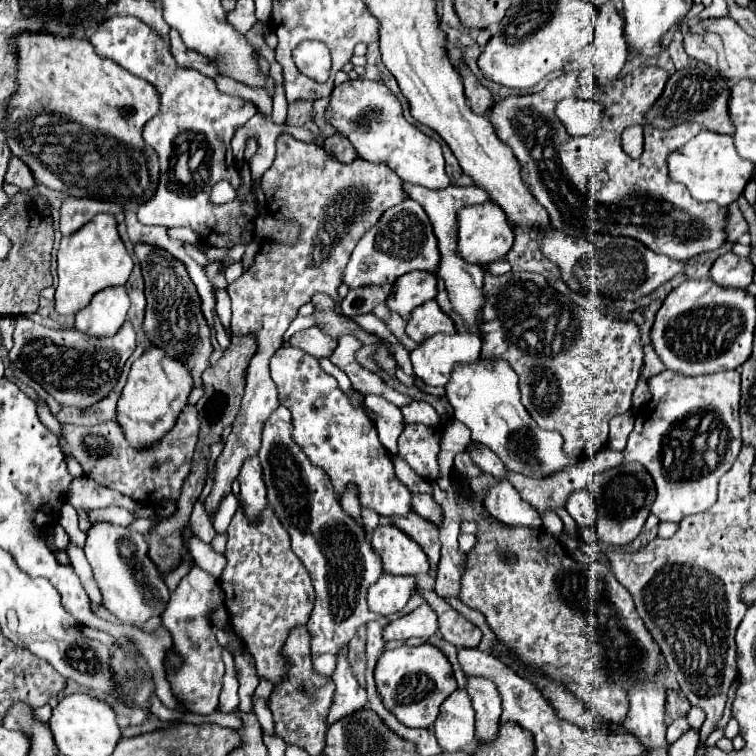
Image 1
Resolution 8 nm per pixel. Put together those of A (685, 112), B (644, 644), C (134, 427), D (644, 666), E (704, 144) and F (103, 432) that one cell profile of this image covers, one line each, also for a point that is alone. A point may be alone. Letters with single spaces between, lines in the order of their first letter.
A
B D
C
E
F

